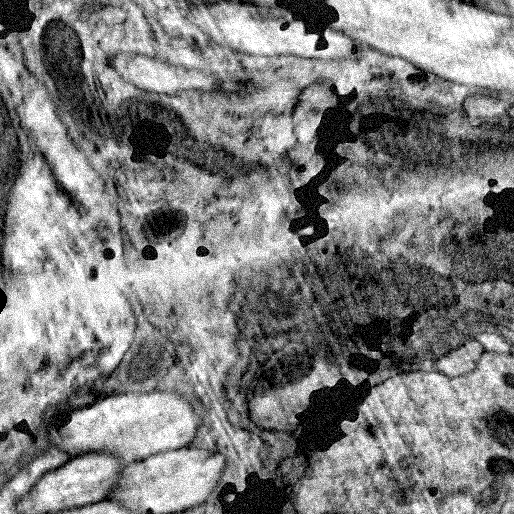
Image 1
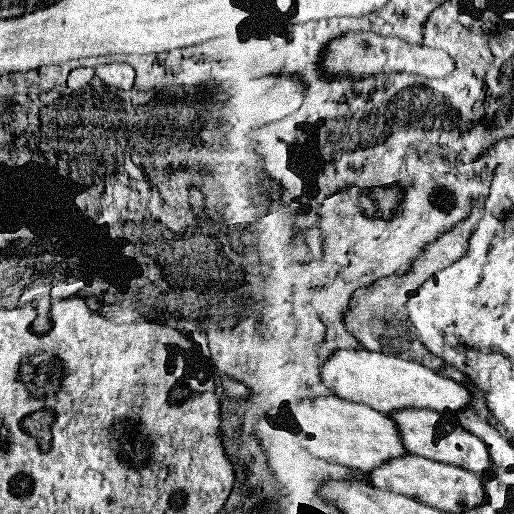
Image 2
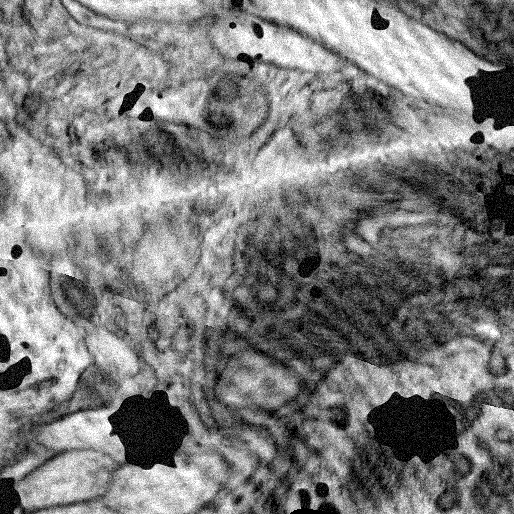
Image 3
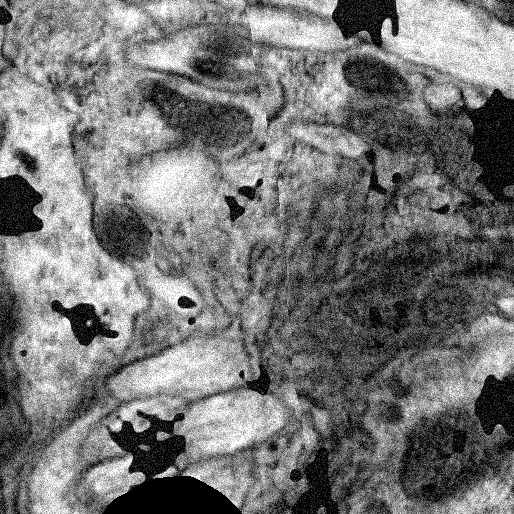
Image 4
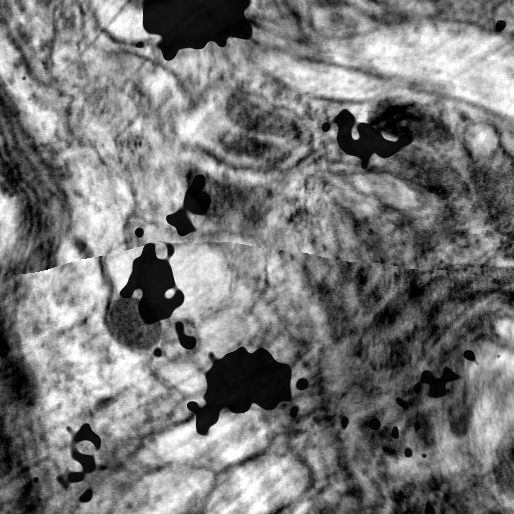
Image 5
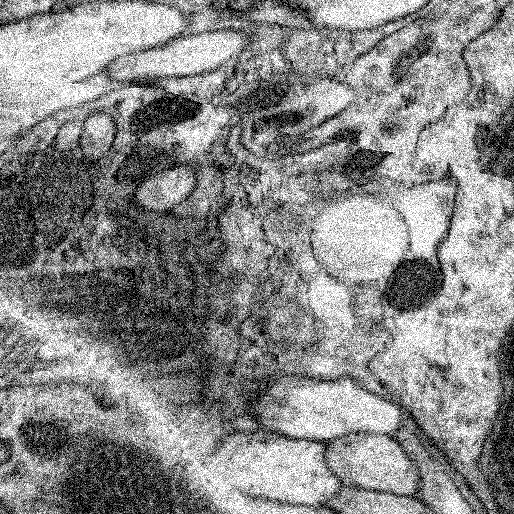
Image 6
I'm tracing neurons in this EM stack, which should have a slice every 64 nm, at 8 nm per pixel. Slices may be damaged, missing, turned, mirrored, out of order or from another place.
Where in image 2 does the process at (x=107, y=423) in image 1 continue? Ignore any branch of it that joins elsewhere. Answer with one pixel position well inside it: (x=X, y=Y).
(x=382, y=381)

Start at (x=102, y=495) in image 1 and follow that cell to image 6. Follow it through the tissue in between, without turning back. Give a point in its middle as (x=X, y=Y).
(x=374, y=461)

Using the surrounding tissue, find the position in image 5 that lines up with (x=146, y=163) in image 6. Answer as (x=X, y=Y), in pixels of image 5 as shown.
(x=433, y=177)

